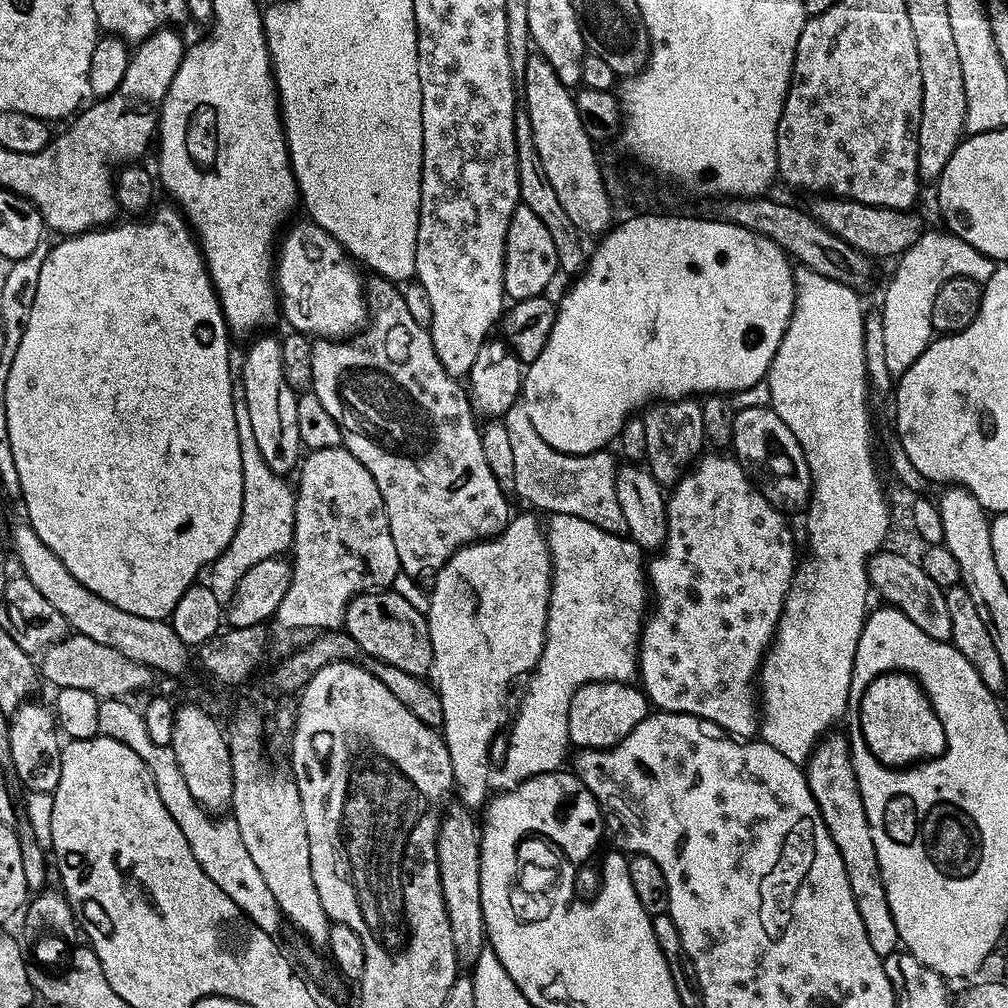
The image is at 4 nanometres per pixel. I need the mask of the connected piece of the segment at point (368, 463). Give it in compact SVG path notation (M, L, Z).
M373 275L366 284L366 295L370 309L370 319L366 327L357 332L351 339L326 340L317 339L312 346L312 387L318 402L326 406L326 410L336 417L340 424L340 435L343 447L350 450L368 470L374 474L374 482L378 482L378 490L382 490L382 498L386 502L386 516L390 518L390 534L394 537L394 546L398 549L400 570L405 576L423 577L423 572L431 573L441 568L445 562L460 548L474 544L478 540L486 540L498 535L508 525L509 497L499 488L497 478L486 464L485 451L480 441L481 429L476 426L477 417L474 415L473 404L466 391L465 385L455 376L451 376L442 366L438 354L434 350L431 331L425 325L414 322L409 308L406 307L406 298L403 291L393 281L382 276Z

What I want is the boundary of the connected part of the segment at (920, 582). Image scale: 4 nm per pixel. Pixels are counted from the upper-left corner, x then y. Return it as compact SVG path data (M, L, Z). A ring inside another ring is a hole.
M879 550L867 557L868 581L876 592L880 591L885 596L887 603L899 609L914 622L930 638L935 640L951 641L952 623L950 613L946 606L944 597L945 589L926 574L926 570L920 562L911 560L908 556L903 556L900 552L886 552Z

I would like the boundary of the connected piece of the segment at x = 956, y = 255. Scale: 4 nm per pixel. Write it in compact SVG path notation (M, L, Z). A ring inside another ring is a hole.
M927 229L914 246L900 254L898 266L886 288L882 302L882 344L890 356L890 372L898 378L918 360L926 346L931 344L934 306L941 287L956 276L968 276L981 284L993 276L997 261L975 250L960 236L947 230Z

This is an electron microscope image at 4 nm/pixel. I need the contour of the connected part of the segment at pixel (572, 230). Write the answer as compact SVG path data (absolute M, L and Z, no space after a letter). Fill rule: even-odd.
M520 110L516 114L516 153L518 154L518 190L520 191L520 203L530 206L538 218L546 225L546 230L550 230L550 238L554 238L554 250L558 250L558 269L564 272L568 278L575 277L583 272L586 263L586 248L582 234L570 222L562 202L558 202L558 193L554 190L554 185L550 183L550 177L546 174L545 167L542 166L542 158L538 156L538 146L534 142L534 130L530 124L527 111Z

